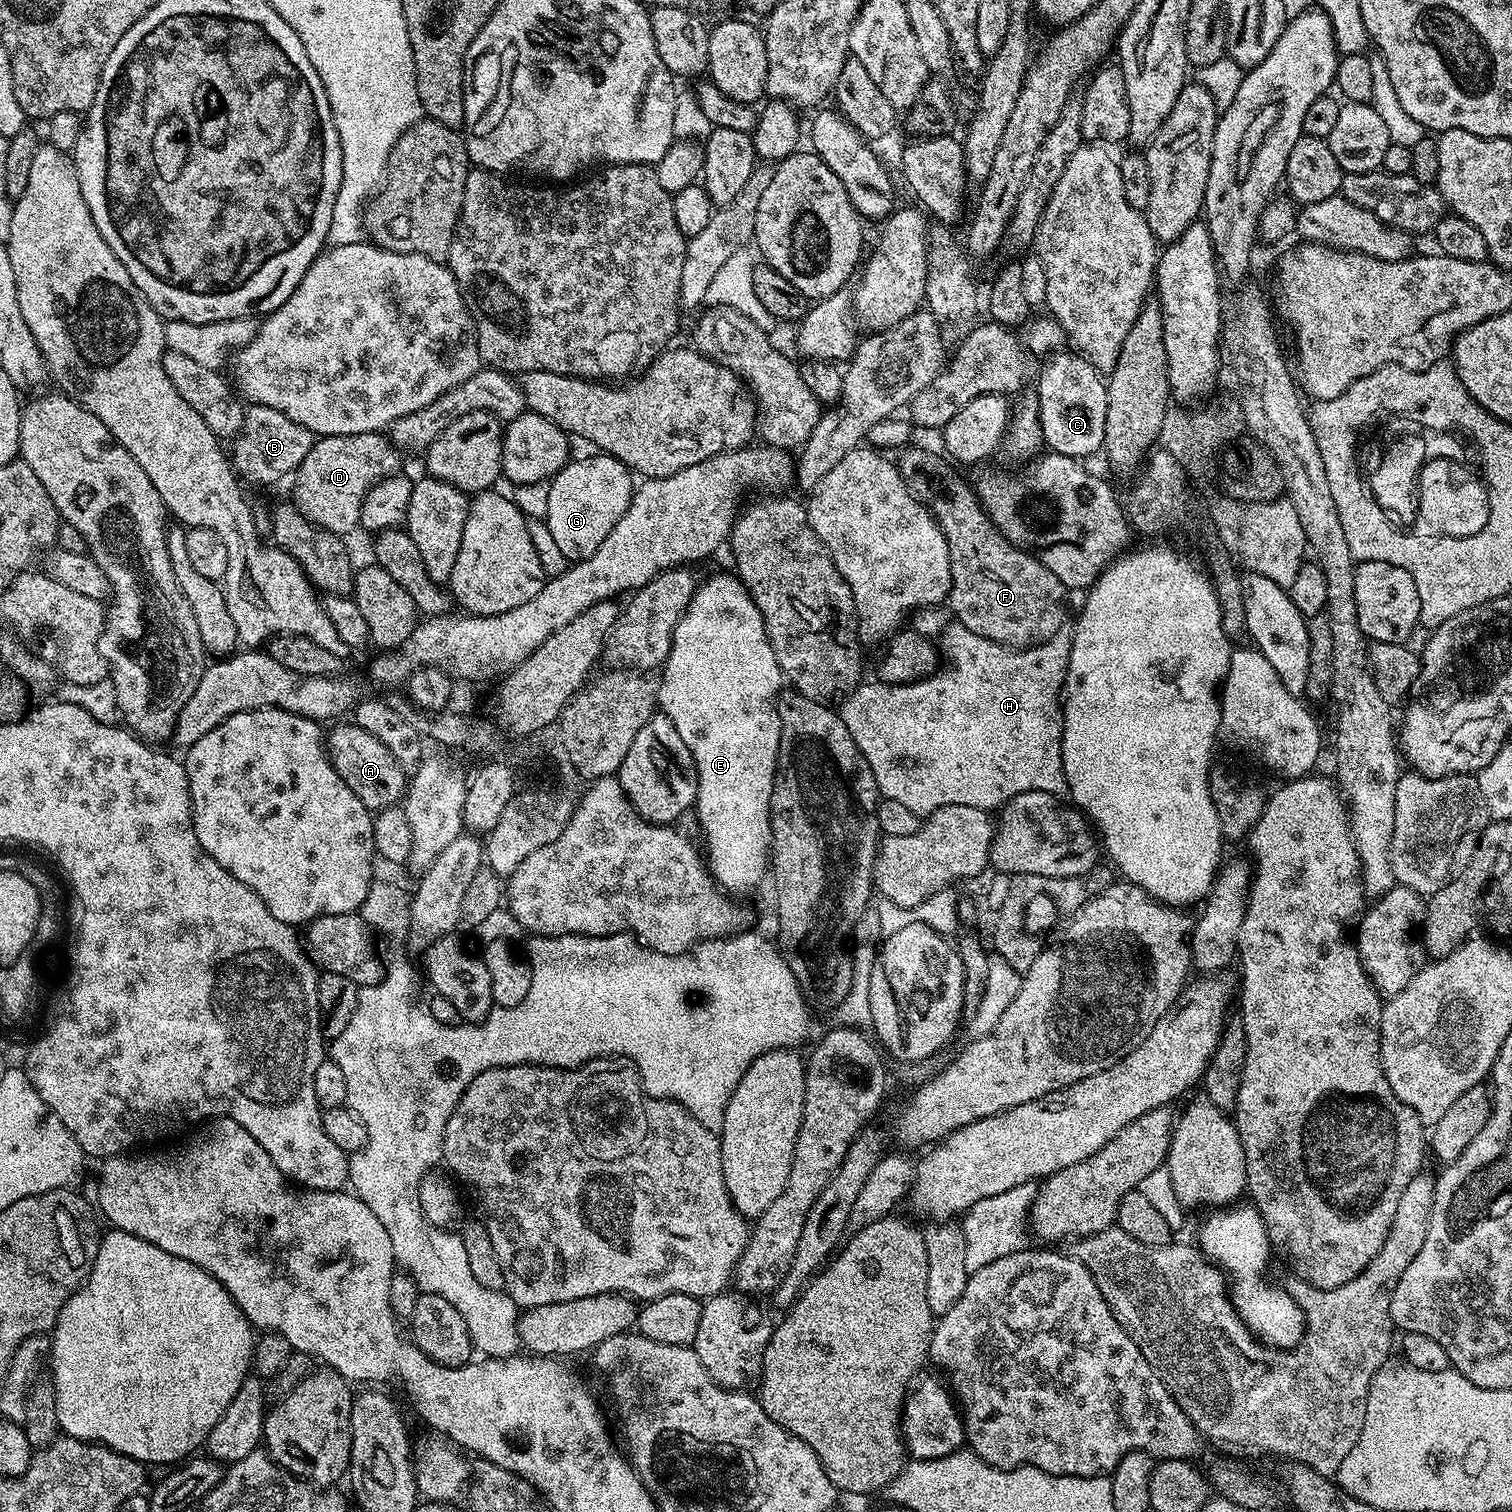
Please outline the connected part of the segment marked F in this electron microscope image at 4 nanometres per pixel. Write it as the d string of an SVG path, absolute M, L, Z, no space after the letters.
M905 447L899 453L901 456L900 460L898 459L898 467L909 488L932 513L942 534L946 534L952 579L952 588L948 592L946 604L947 607L952 607L952 612L956 615L953 616L955 623L966 626L966 630L974 630L974 634L982 634L982 638L990 638L1010 648L1032 648L1058 634L1058 630L1066 624L1064 620L1066 589L1062 581L1037 556L1014 546L996 529L996 524L976 499L975 487L969 481L967 484L943 455L935 456L924 448L912 447Z

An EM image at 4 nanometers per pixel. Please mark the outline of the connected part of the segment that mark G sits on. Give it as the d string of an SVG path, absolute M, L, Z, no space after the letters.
M607 454L592 455L596 456L588 456L585 460L573 459L565 464L555 476L551 477L548 484L546 523L550 534L554 537L554 543L558 545L558 550L562 550L562 554L566 554L566 558L570 562L590 558L590 554L594 554L594 550L598 550L598 546L602 546L602 542L606 542L606 534L610 534L610 530L614 530L618 518L622 518L622 514L626 514L632 501L634 476L629 468L620 460L615 460L614 457Z

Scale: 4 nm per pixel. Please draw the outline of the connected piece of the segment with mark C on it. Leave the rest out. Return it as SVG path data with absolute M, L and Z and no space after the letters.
M1061 350L1052 353L1048 364L1039 369L1040 385L1034 388L1040 397L1040 421L1045 445L1063 456L1085 458L1101 451L1106 430L1105 377L1079 351Z

